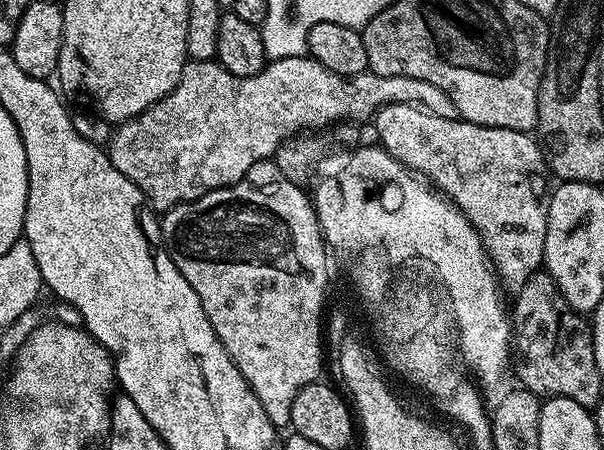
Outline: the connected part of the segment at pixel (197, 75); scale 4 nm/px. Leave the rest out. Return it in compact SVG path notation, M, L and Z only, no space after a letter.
M305 55L268 61L258 75L239 77L230 75L215 59L189 60L174 91L138 116L115 126L106 152L112 166L137 185L153 210L167 211L215 189L238 183L254 163L269 160L282 142L303 134L306 131L303 129L320 129L335 121L364 121L367 117L369 120L375 118L383 105L409 105L426 115L438 115L438 119L460 117L458 107L454 107L454 101L442 87L434 87L434 83L426 83L426 79L410 79L410 75L378 75L365 71L357 77L343 77L322 67L311 55Z

